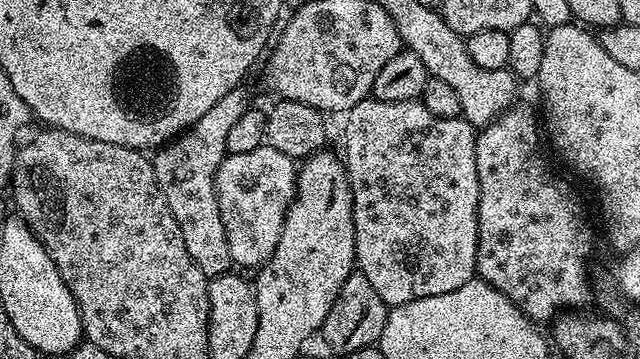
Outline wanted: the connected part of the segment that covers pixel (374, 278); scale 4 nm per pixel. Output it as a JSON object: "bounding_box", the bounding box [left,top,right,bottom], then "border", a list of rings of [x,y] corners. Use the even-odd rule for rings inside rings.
{"bounding_box":[342,96,478,306],"border":[[[371,96],[363,98],[354,108],[346,111],[344,122],[344,154],[342,161],[348,171],[348,183],[352,189],[352,211],[354,212],[354,240],[356,241],[356,266],[359,273],[370,280],[374,292],[382,296],[389,306],[401,306],[410,300],[422,300],[422,296],[442,296],[442,292],[454,292],[470,279],[477,277],[476,253],[478,252],[478,164],[476,163],[477,127],[470,125],[462,116],[443,118],[434,116],[423,101],[387,102]]]}

